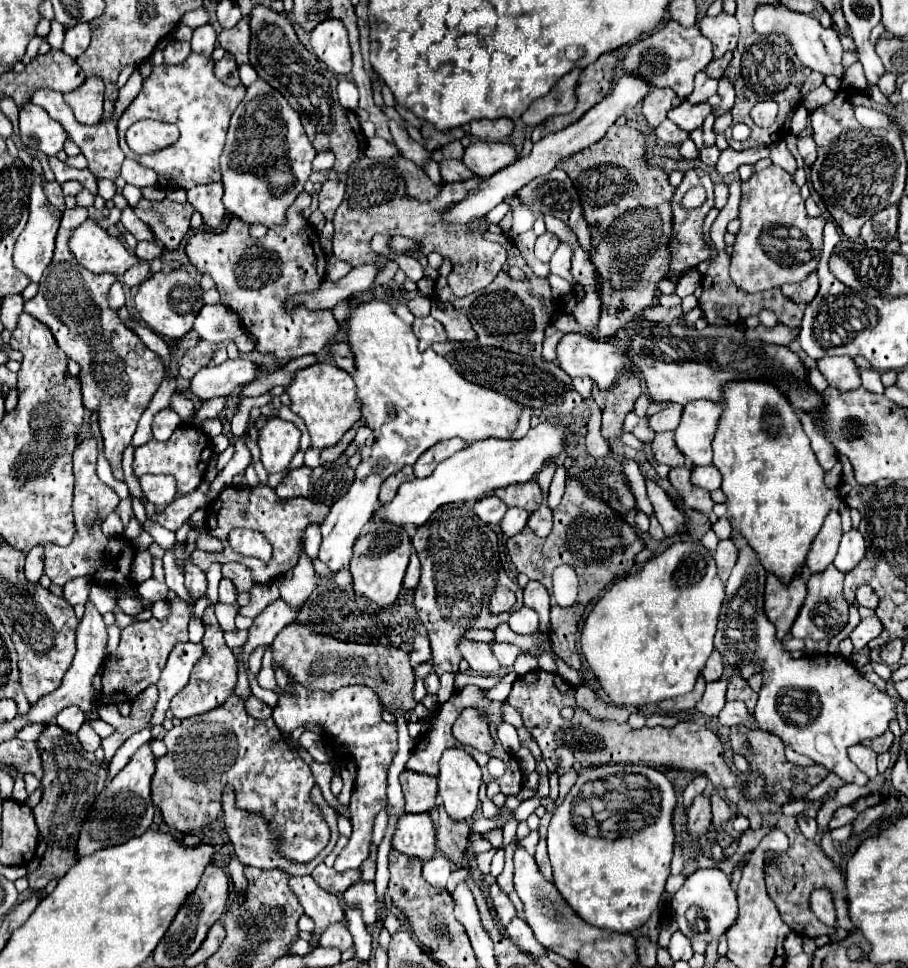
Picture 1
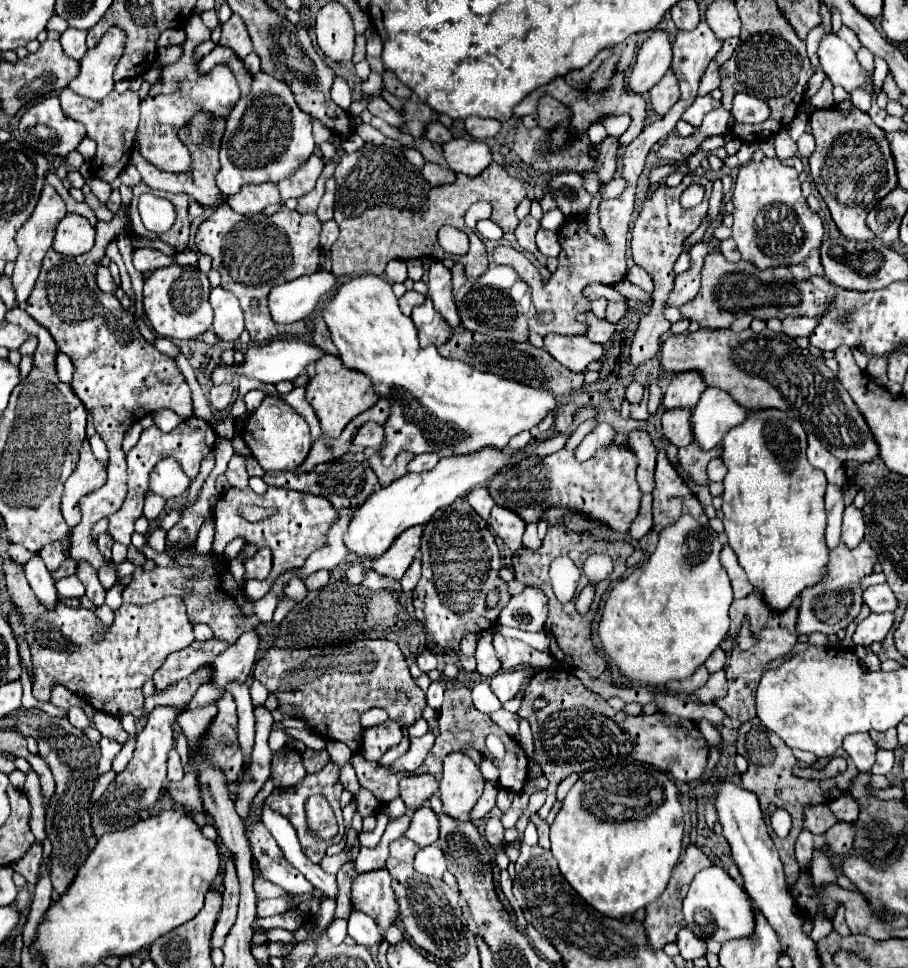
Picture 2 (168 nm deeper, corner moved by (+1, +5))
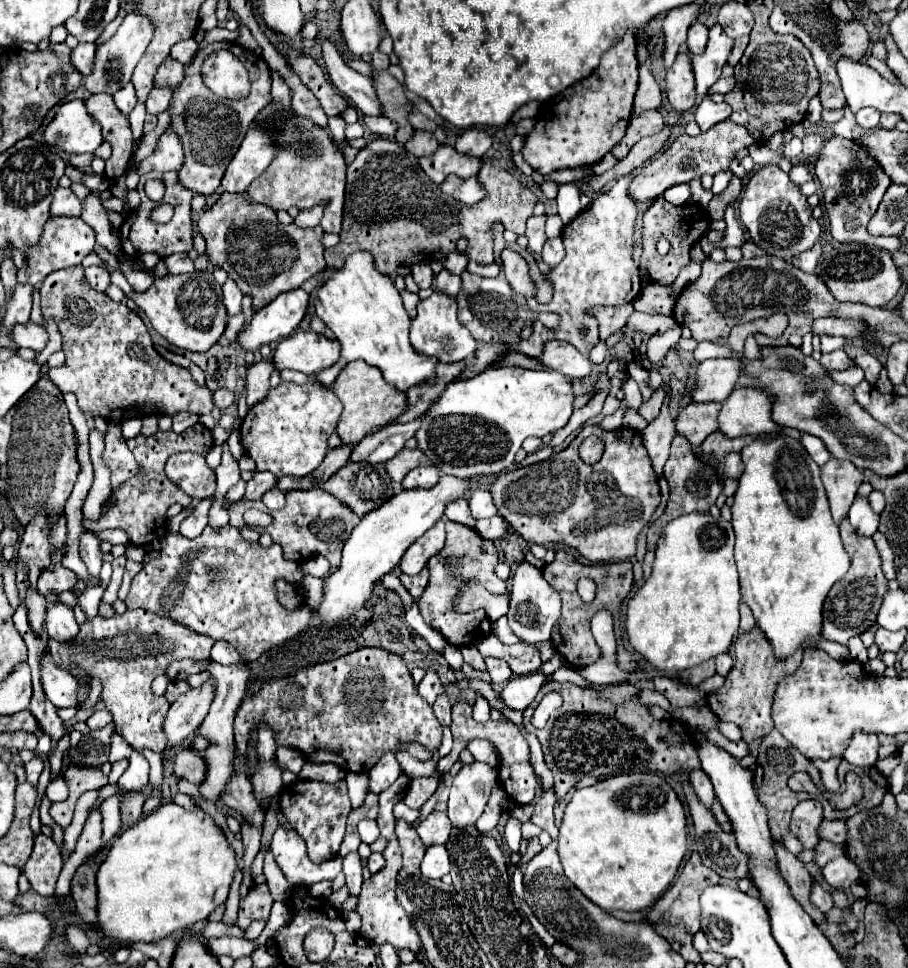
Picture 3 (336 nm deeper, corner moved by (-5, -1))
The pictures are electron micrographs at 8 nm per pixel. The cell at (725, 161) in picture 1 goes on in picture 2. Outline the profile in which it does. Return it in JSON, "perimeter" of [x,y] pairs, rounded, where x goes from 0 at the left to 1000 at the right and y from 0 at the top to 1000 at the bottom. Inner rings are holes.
{"perimeter":[[[789,186],[782,202],[782,213],[780,213],[780,231],[789,227],[789,223],[793,221],[793,215],[795,215],[795,188]]]}

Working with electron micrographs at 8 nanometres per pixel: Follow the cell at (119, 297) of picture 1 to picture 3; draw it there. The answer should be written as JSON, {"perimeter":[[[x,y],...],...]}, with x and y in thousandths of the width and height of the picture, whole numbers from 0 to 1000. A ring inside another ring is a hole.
{"perimeter":[[[108,275],[95,277],[95,289],[108,302],[117,302],[117,298],[121,295],[121,283],[119,283],[119,279],[112,279]]]}

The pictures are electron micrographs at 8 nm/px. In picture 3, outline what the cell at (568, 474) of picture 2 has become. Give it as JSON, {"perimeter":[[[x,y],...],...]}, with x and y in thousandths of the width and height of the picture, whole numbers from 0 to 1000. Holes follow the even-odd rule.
{"perimeter":[[[643,440],[623,465],[606,471],[599,477],[553,488],[540,502],[540,510],[544,514],[548,531],[577,558],[588,562],[617,560],[634,566],[650,581],[678,581],[678,579],[698,576],[700,554],[716,539],[716,533],[727,521],[725,494],[716,483],[716,473],[707,459],[705,446],[700,448],[698,446],[700,444],[689,444],[689,442],[683,442],[678,446],[667,446],[661,440]],[[648,450],[659,450],[665,455],[665,469],[656,479],[645,479],[637,471],[637,461]]]}

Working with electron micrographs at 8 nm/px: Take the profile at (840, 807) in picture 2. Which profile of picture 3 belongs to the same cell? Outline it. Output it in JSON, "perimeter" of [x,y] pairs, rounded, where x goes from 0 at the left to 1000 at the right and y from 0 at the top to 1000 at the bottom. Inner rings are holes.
{"perimeter":[[[905,847],[901,862],[907,868],[930,872],[932,870],[932,847]]]}

